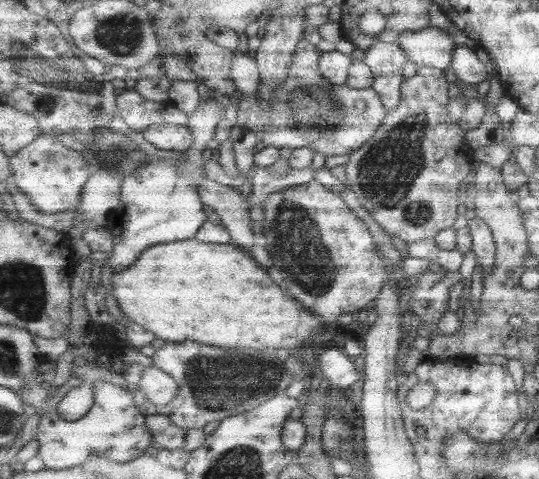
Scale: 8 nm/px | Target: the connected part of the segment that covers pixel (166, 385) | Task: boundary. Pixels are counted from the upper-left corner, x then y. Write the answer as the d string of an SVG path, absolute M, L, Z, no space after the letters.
M157 366L143 368L143 378L137 384L137 388L143 392L143 396L151 404L157 404L157 406L171 404L173 400L177 400L179 392L181 392L181 384Z

